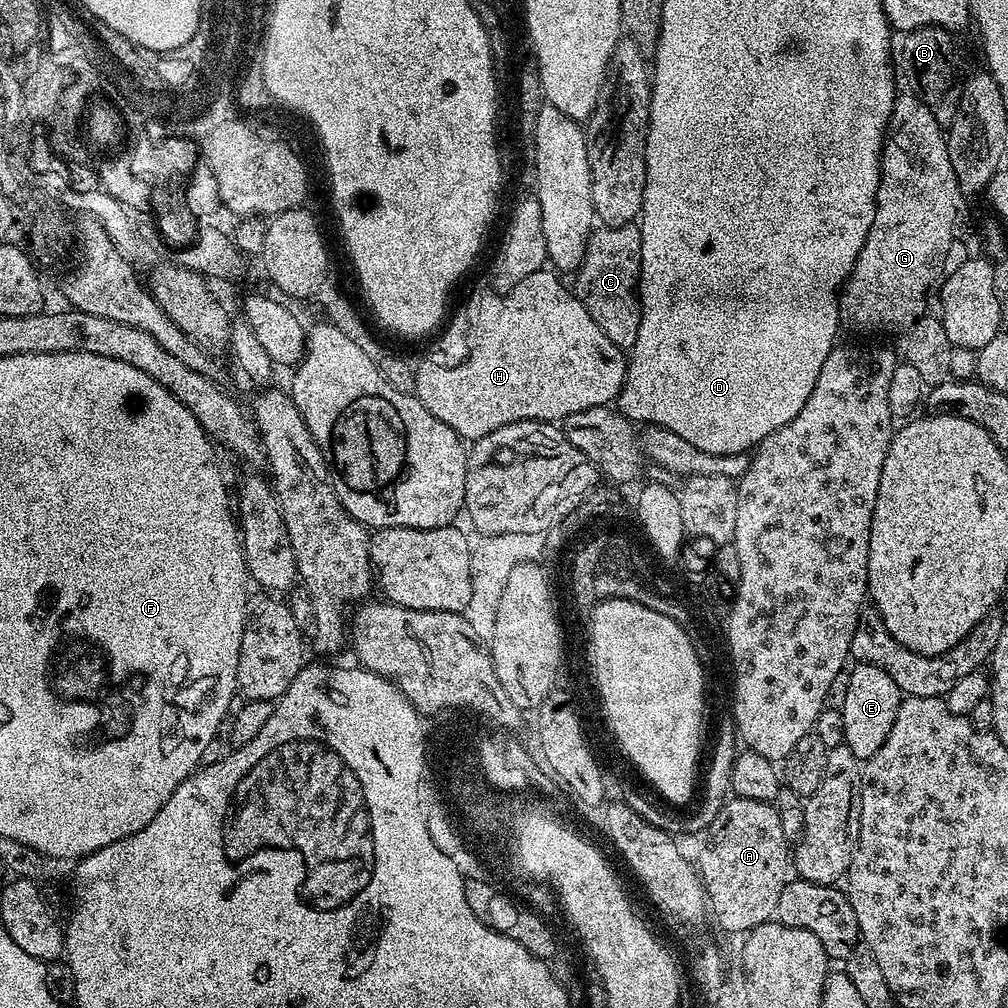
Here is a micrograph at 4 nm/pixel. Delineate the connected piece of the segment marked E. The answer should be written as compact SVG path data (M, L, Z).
M857 663L850 671L850 687L846 689L846 702L841 706L844 723L844 742L854 750L854 758L866 761L886 742L886 734L890 734L890 726L894 726L894 718L898 718L898 706L902 694L898 686L894 686L894 678L873 664Z

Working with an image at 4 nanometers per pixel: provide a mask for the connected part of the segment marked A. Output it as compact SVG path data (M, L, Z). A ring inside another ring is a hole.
M733 795L724 801L702 839L698 871L704 882L710 916L716 919L717 926L724 932L747 934L753 928L769 923L775 917L778 898L790 879L790 838L782 830L782 818L775 803Z

